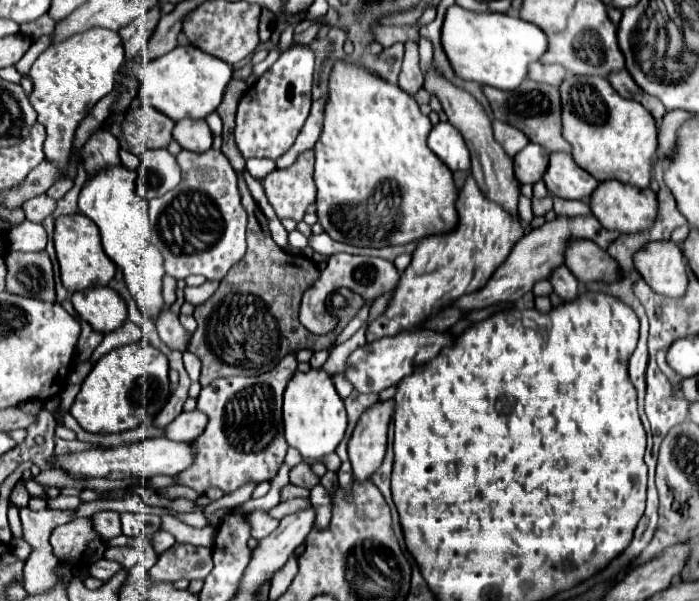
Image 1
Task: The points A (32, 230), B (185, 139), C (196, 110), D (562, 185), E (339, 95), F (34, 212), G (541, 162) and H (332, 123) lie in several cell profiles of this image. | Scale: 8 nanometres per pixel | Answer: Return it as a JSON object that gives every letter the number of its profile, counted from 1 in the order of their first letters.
{"A":1,"B":2,"C":3,"D":4,"E":5,"F":6,"G":7,"H":5}

